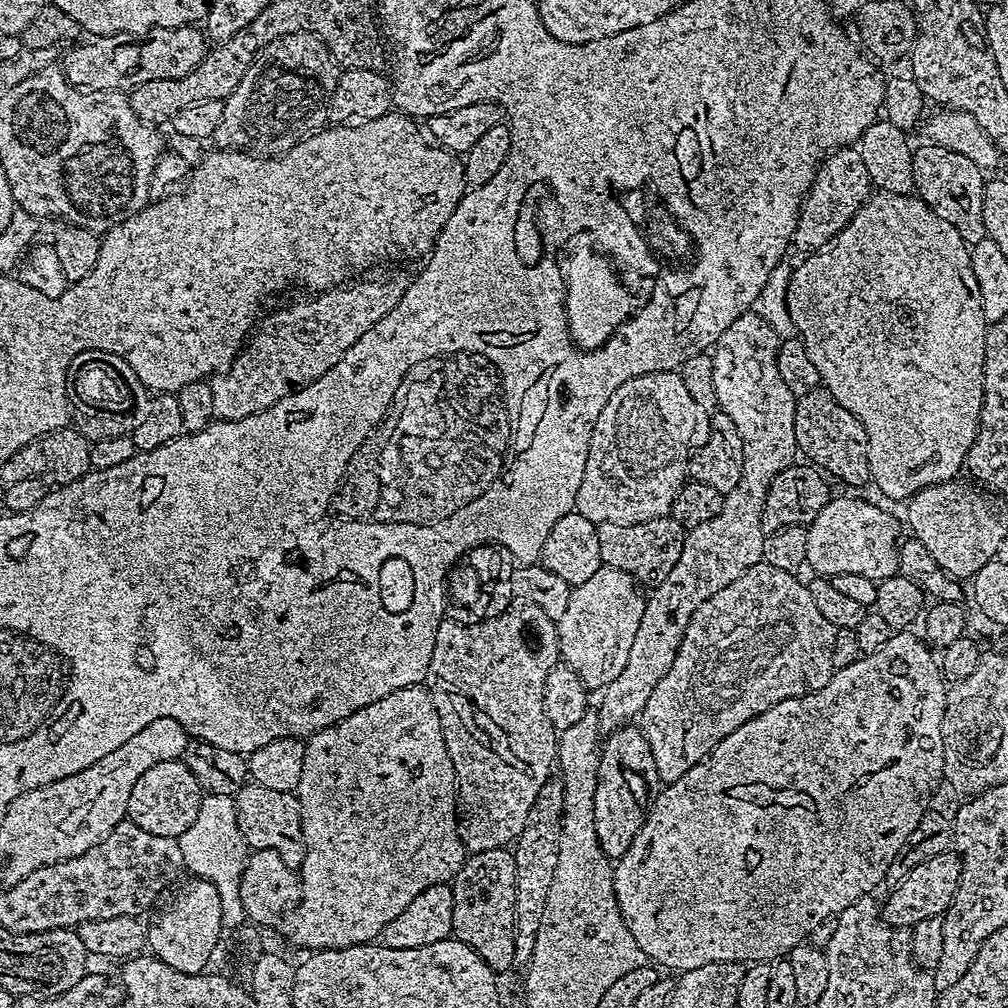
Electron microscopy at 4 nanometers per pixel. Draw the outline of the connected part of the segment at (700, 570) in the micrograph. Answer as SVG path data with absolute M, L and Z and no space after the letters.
M755 311L744 312L722 334L711 353L713 360L713 390L719 411L734 422L744 443L744 469L734 490L724 497L722 514L710 522L691 525L687 529L682 558L674 562L674 570L655 585L645 599L642 622L626 670L603 689L598 705L600 731L617 732L631 725L639 717L654 686L662 682L680 649L688 623L700 607L718 590L730 586L746 570L756 567L764 559L766 533L762 526L762 510L774 478L783 468L797 459L798 449L794 434L797 397L790 394L780 372L781 337Z

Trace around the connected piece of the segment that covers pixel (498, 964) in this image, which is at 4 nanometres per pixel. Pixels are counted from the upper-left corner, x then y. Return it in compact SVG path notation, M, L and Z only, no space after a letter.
M495 848L494 850L482 850L481 852L473 852L465 859L464 864L458 870L456 877L450 881L452 893L454 894L454 926L452 927L452 936L457 940L466 942L466 946L470 946L479 954L485 962L487 962L492 971L497 974L503 974L512 963L518 960L516 955L516 858L508 848Z

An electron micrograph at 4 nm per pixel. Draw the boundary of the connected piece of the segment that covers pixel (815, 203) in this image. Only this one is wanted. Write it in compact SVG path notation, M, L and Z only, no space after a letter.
M855 147L841 148L825 155L800 205L795 243L808 248L804 250L809 253L827 248L873 195L872 179L868 176L866 162L862 162L859 151Z

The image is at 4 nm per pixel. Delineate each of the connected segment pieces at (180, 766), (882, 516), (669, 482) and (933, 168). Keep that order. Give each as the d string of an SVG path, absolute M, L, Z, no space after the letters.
M183 759L158 762L150 766L150 770L146 770L138 782L134 782L127 819L142 826L142 830L150 830L150 834L179 838L186 830L190 830L198 814L198 806L204 798L205 793L200 791L198 778L190 774Z
M852 496L829 499L828 505L807 525L808 563L816 574L835 578L842 574L862 574L874 581L897 575L900 570L902 535L896 520L884 508L868 500L855 500Z
M679 371L642 374L618 386L610 402L606 402L602 414L598 414L598 422L592 431L586 470L576 495L575 511L581 512L597 525L602 522L637 524L669 515L680 487L686 483L688 476L690 448L686 442L696 420L694 398Z
M929 143L927 147L917 147L912 154L914 182L920 199L943 220L950 222L950 226L958 230L965 244L971 246L982 242L988 236L988 227L984 221L985 169L970 162L966 154L951 152L940 144Z

